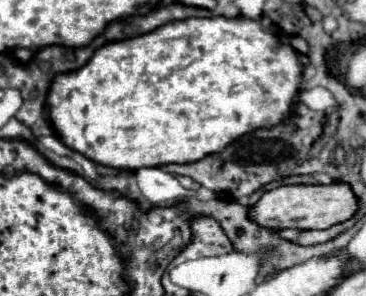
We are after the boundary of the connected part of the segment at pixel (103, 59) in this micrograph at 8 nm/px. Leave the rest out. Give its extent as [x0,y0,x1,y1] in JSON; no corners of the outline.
[49,18,301,170]

